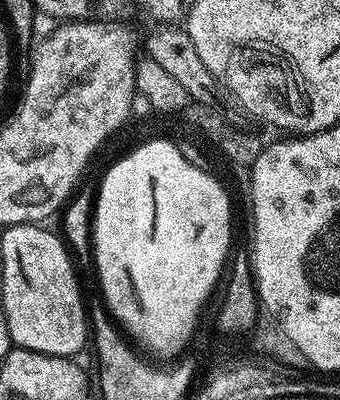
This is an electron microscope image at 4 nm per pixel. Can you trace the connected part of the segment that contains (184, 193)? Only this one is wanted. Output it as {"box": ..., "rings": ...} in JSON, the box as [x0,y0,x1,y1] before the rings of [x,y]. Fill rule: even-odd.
{"box":[91,141,234,353],"rings":[[[145,141],[138,149],[131,150],[126,157],[119,158],[106,171],[105,178],[101,181],[101,190],[99,188],[96,190],[95,212],[91,230],[91,257],[97,260],[97,277],[101,280],[101,293],[105,296],[103,298],[104,304],[114,322],[124,330],[127,337],[141,337],[143,344],[149,345],[150,351],[173,353],[175,347],[181,346],[181,340],[184,337],[189,337],[189,328],[198,324],[197,316],[200,315],[205,300],[208,297],[210,300],[214,296],[223,255],[221,236],[225,235],[229,238],[234,236],[233,213],[229,210],[229,197],[225,194],[225,189],[220,183],[221,181],[214,174],[188,162],[173,141],[172,143],[169,141]]]}

